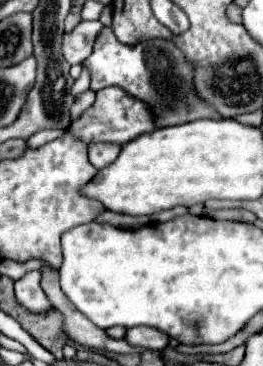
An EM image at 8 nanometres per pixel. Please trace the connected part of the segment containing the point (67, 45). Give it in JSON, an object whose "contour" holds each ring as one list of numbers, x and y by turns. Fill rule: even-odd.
{"contour":[[99,20,81,21,71,32,63,35,62,53,69,64,82,63,93,50,103,24]]}

